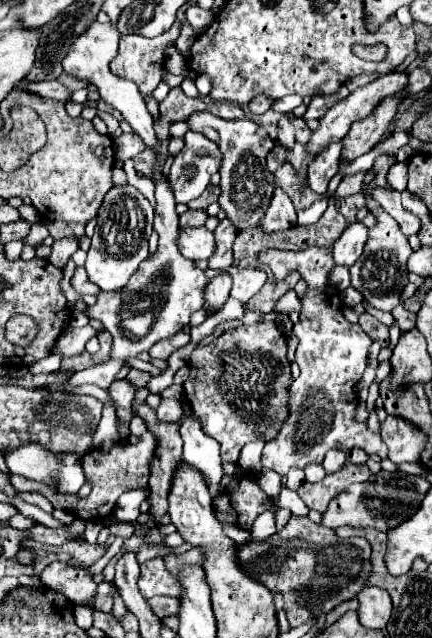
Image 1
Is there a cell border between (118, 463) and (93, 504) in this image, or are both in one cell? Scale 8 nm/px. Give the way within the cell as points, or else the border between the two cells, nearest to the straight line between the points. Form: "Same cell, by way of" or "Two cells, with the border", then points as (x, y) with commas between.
Same cell, by way of (106, 483)

